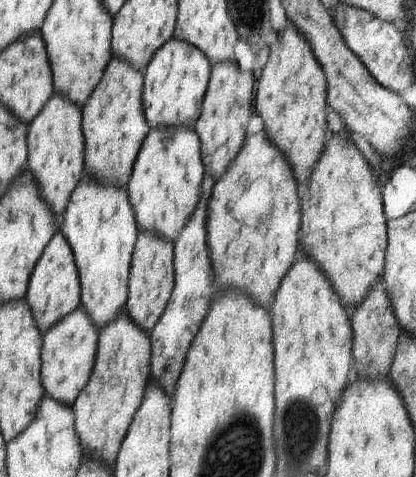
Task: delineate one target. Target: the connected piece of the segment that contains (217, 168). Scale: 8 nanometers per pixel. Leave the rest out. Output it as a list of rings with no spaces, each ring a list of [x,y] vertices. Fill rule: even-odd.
[[[235,62],[213,66],[209,89],[205,94],[201,119],[195,126],[201,142],[201,151],[206,172],[217,182],[225,176],[246,142],[246,122],[252,116],[252,86],[255,78],[250,71],[242,71]]]

